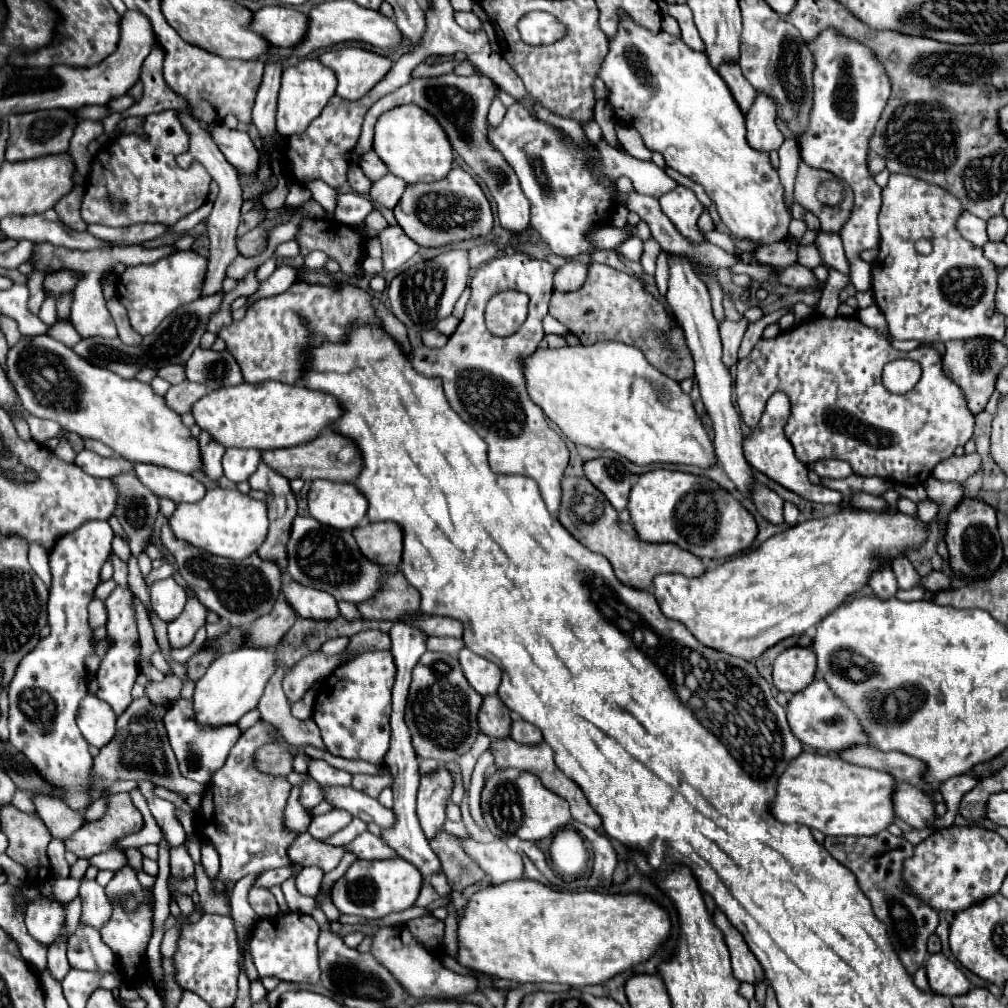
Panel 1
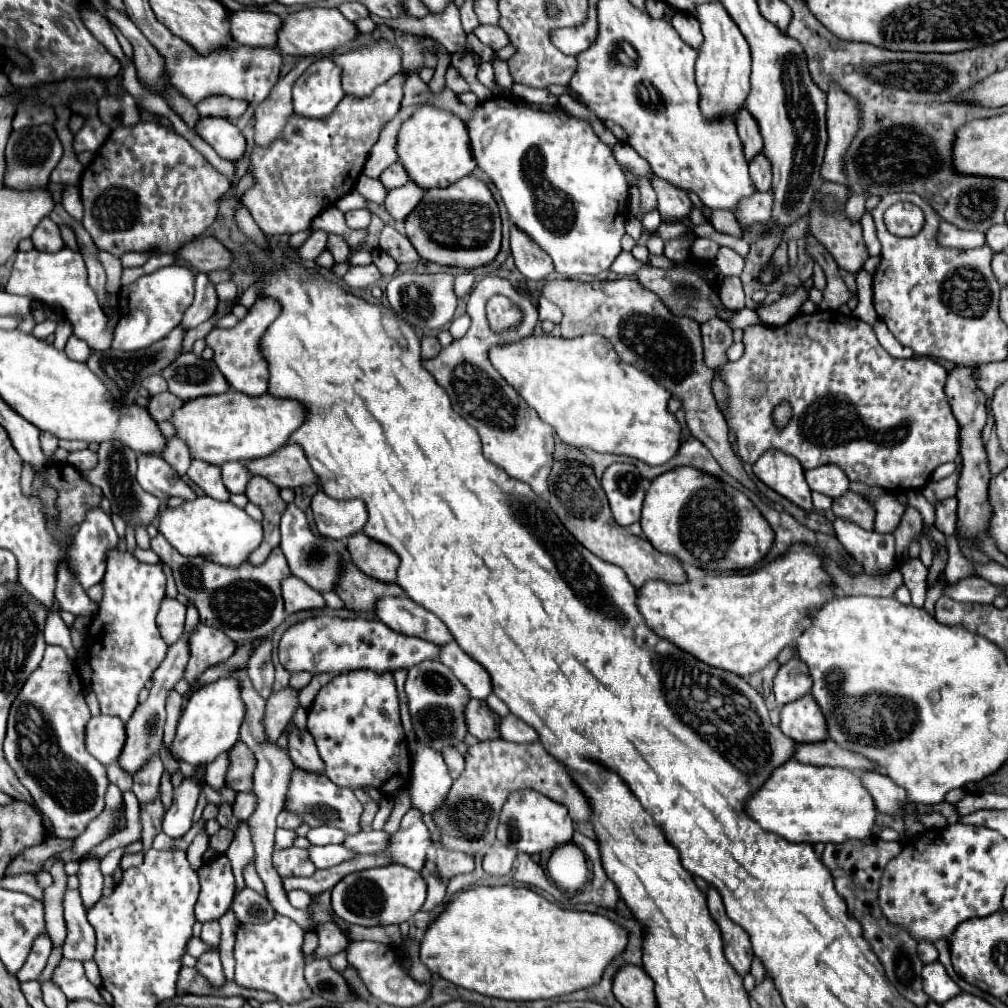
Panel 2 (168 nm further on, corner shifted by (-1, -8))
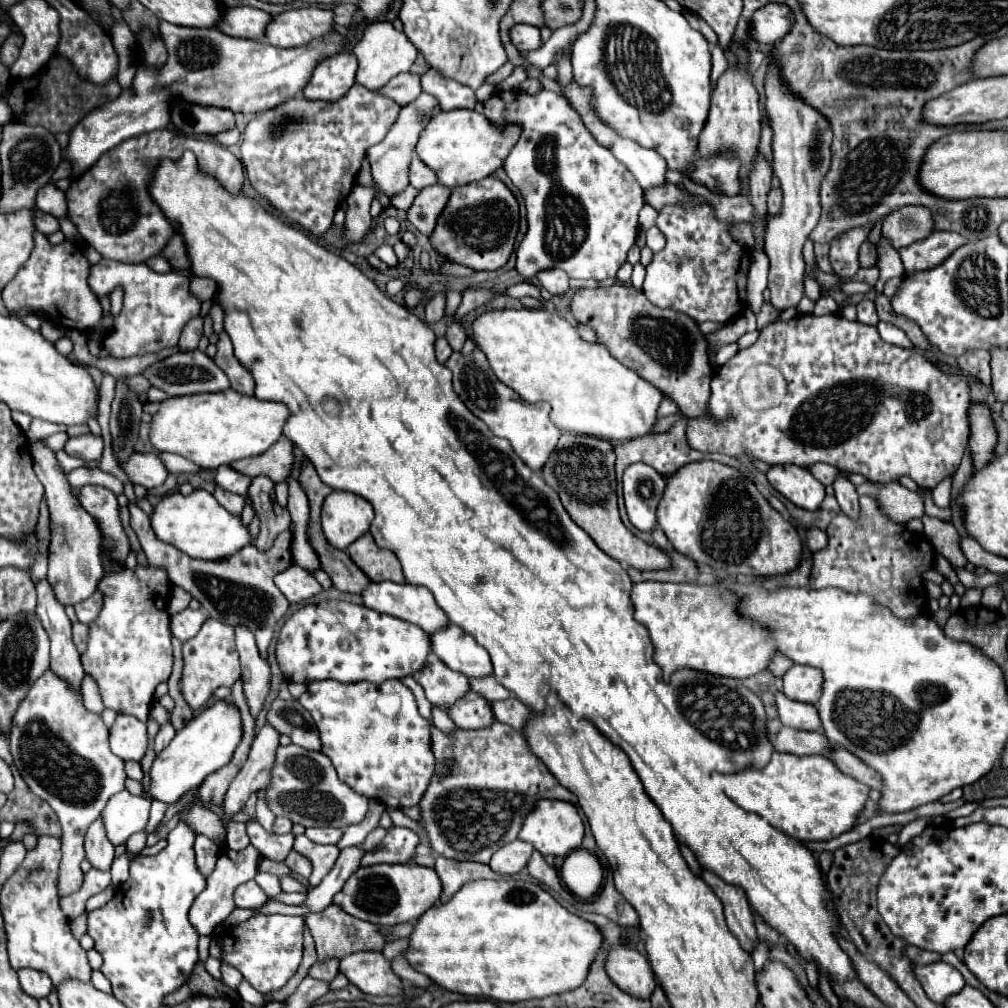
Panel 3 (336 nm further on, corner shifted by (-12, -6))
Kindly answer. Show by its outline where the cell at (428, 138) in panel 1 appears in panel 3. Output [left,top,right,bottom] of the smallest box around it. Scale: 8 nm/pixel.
[416,110,518,188]

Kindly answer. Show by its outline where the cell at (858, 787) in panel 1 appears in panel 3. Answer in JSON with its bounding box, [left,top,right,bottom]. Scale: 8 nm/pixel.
[720,752,870,842]

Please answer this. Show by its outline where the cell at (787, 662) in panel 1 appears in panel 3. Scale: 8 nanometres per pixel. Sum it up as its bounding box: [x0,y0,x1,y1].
[782,664,822,704]

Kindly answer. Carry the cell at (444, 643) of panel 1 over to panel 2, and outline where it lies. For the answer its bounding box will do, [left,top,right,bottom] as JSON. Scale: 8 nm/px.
[279,616,439,674]

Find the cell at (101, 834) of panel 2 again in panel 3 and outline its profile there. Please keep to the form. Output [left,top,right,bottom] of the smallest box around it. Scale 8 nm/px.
[102,790,150,846]

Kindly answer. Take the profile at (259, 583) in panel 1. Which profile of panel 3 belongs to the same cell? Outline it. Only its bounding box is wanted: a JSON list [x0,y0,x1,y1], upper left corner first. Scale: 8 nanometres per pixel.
[128,504,292,630]

